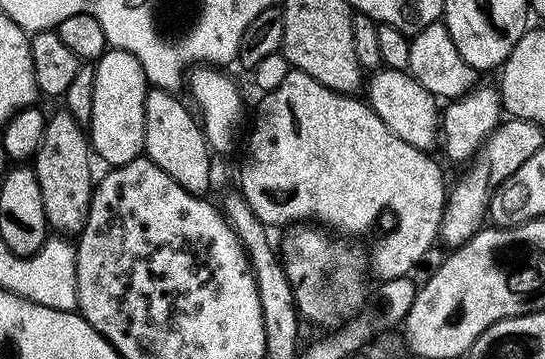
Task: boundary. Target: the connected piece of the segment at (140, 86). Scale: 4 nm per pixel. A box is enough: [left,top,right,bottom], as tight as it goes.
[87,48,151,166]

